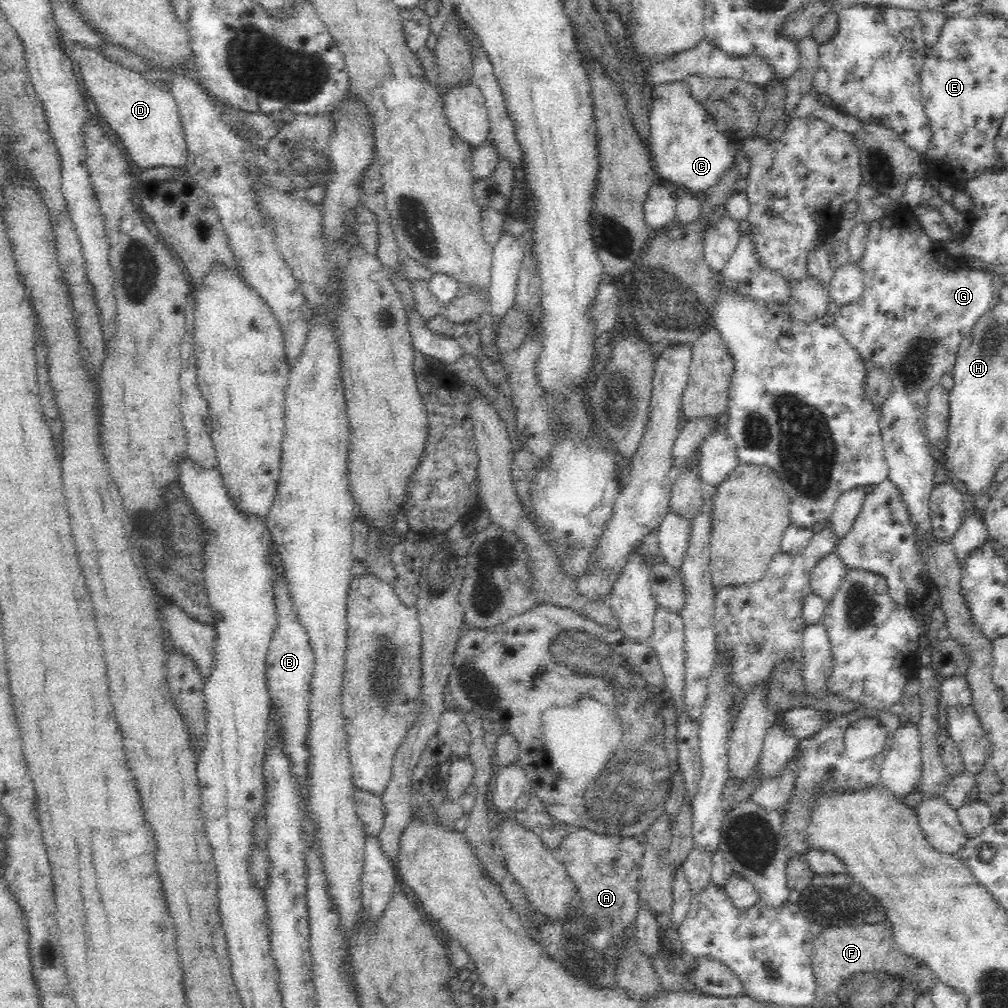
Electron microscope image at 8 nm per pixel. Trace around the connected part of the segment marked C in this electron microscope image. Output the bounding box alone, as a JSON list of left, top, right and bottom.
[648,81,738,195]

